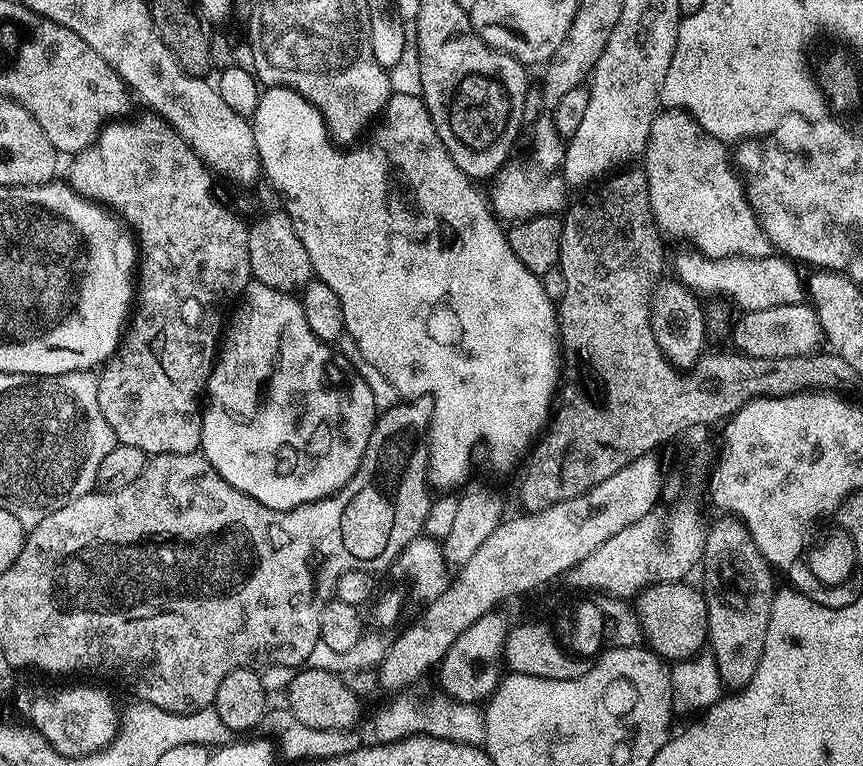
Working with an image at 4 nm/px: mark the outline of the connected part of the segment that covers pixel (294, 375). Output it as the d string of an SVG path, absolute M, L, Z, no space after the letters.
M250 282L245 286L239 304L240 309L236 312L236 321L233 324L231 321L227 325L222 336L222 347L213 363L212 372L208 375L206 403L202 408L204 421L199 451L210 462L210 466L214 466L218 475L226 482L230 482L230 486L242 490L242 494L250 494L250 498L262 502L262 506L270 506L274 510L290 510L294 506L302 506L333 496L339 488L346 486L346 482L350 482L350 478L354 478L366 454L366 442L370 442L370 434L378 419L378 410L374 406L374 394L370 394L370 386L366 386L366 382L356 373L356 369L342 362L341 357L334 351L333 345L321 343L313 330L310 330L301 301L293 293Z

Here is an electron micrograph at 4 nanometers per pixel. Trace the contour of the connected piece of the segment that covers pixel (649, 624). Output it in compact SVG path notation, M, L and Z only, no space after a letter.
M651 584L634 600L634 609L640 617L647 647L665 662L693 658L708 640L707 599L697 587L694 589L687 584Z

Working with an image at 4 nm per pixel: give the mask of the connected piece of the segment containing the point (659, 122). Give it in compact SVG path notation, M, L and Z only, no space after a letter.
M664 108L652 119L648 141L642 153L642 167L648 179L648 201L656 219L656 227L665 237L689 240L691 247L711 260L727 256L759 258L773 255L768 235L760 229L756 211L748 205L744 186L733 161L727 143L714 134L702 130L696 119L682 108Z

